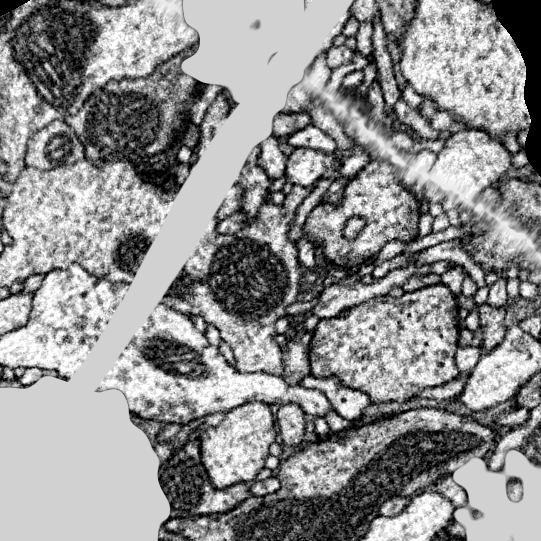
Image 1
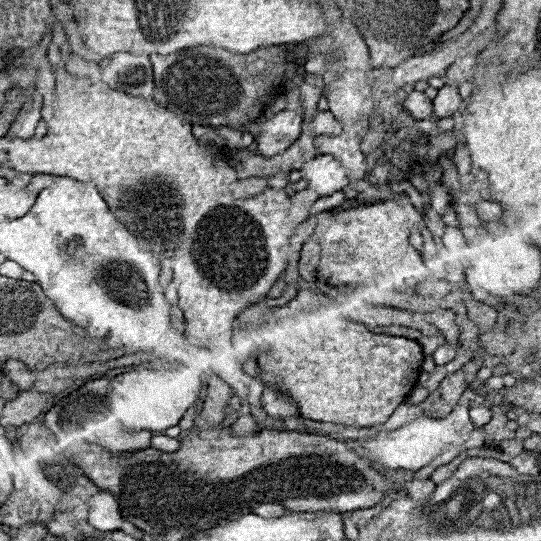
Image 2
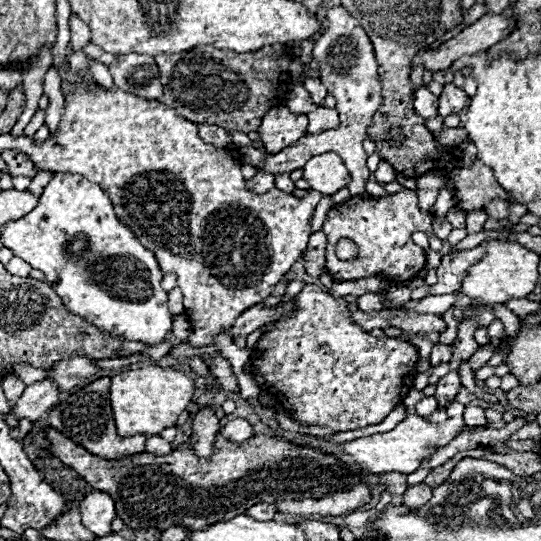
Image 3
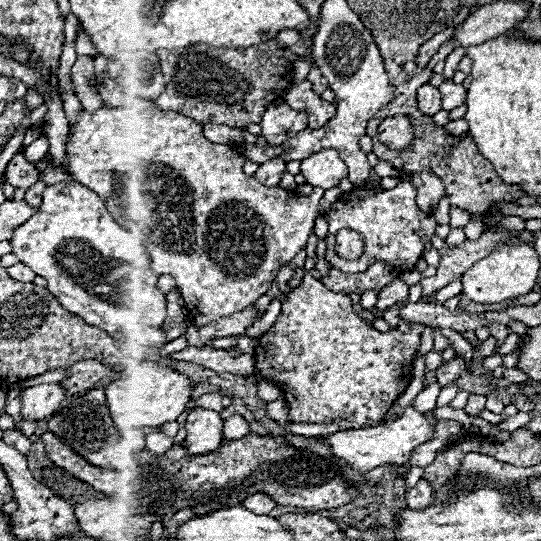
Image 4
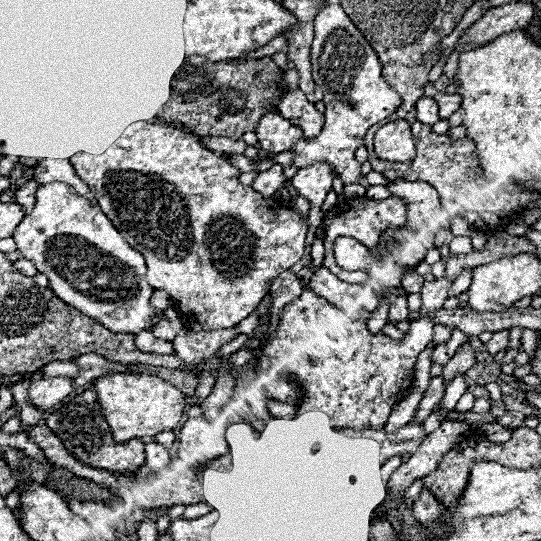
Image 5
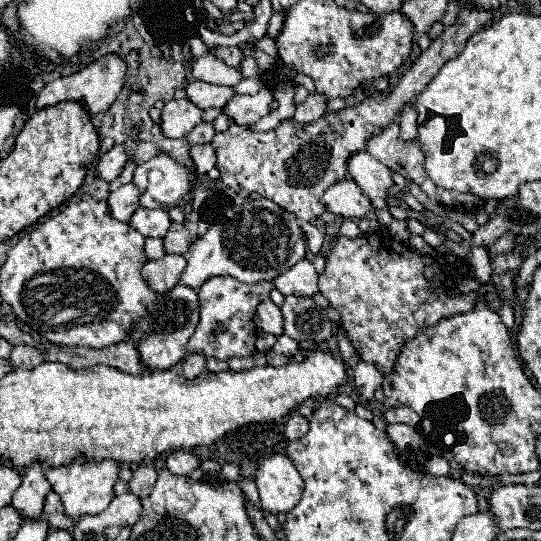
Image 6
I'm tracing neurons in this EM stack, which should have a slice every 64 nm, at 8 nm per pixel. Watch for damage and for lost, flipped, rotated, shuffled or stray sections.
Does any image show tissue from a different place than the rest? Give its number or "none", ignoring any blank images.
6

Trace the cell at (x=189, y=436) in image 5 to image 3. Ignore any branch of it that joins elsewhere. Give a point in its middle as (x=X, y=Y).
(x=206, y=426)

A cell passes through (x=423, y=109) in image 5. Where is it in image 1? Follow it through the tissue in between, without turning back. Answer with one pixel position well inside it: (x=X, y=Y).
(x=339, y=55)

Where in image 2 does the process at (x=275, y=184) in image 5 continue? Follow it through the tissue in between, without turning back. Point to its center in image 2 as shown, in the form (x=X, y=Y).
(x=246, y=188)

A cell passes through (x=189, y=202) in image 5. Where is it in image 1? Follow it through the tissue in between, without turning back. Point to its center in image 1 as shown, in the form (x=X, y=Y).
(x=116, y=223)

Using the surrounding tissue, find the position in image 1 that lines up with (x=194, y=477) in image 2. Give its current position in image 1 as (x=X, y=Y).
(x=304, y=506)

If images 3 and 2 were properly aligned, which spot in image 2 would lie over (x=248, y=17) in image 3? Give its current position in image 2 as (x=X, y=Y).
(x=243, y=19)

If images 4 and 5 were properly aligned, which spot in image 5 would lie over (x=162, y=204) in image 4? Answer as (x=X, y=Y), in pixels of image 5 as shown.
(x=158, y=213)

